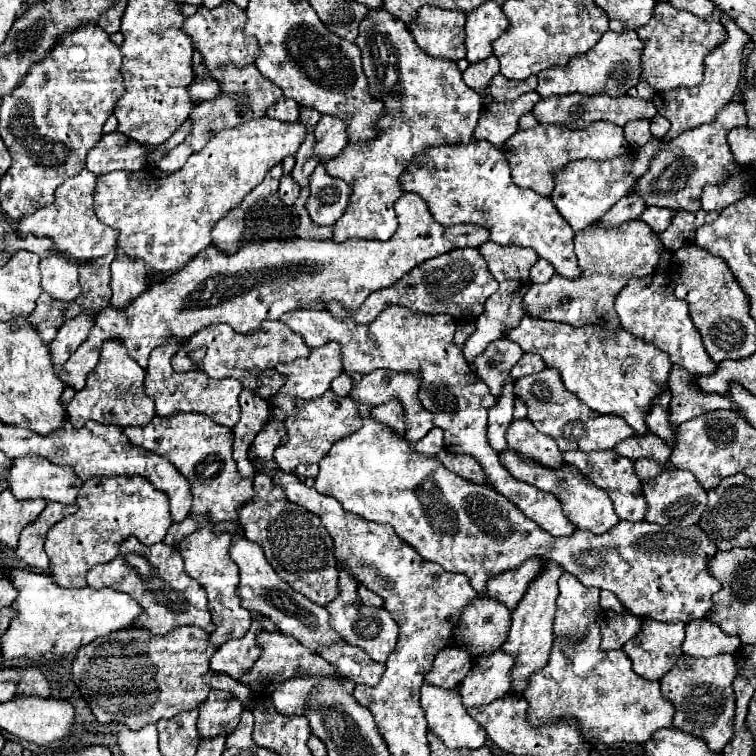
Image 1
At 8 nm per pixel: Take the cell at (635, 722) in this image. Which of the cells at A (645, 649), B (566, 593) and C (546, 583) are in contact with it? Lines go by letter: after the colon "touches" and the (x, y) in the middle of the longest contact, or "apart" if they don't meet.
A: touches (634, 670)
B: touches (580, 639)
C: touches (534, 674)

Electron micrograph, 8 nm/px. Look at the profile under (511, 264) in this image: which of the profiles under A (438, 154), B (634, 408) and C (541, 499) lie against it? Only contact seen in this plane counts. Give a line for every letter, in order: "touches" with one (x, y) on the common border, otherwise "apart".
A: touches (516, 246)
B: touches (515, 326)
C: touches (464, 357)

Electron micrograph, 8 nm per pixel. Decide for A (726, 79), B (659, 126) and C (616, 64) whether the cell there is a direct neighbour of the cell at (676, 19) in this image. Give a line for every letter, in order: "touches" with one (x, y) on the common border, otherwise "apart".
A: touches (703, 61)
B: apart
C: touches (642, 52)

